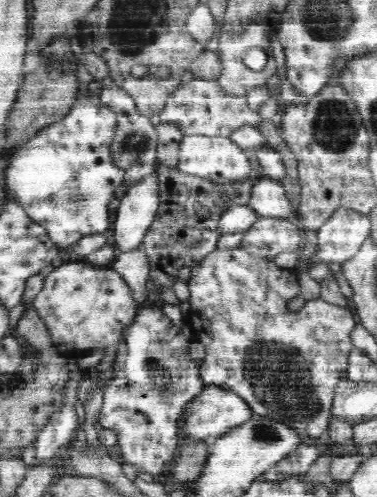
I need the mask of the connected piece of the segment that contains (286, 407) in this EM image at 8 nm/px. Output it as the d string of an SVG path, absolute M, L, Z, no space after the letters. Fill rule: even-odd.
M243 247L221 251L213 249L206 258L201 260L201 263L191 267L190 272L191 277L186 282L189 287L188 302L190 304L190 311L185 316L185 323L193 330L194 340L203 344L206 350L206 355L202 358L202 362L198 366L200 368L201 380L206 385L221 386L221 384L229 384L229 388L237 388L237 392L241 392L241 397L249 404L253 404L254 394L259 402L263 402L269 408L269 414L271 416L277 416L277 420L281 420L281 416L285 416L282 420L283 423L287 423L289 427L293 427L305 441L314 442L316 438L319 438L328 429L328 424L332 416L332 404L336 384L340 380L347 379L348 376L348 356L355 348L350 338L351 332L356 328L357 324L355 322L355 316L344 305L329 303L329 301L324 301L321 297L305 301L300 310L292 312L287 307L287 302L299 296L300 289L295 270L279 268L279 266L276 266L274 260L268 260L268 258L262 256L254 256L253 252L245 251Z

